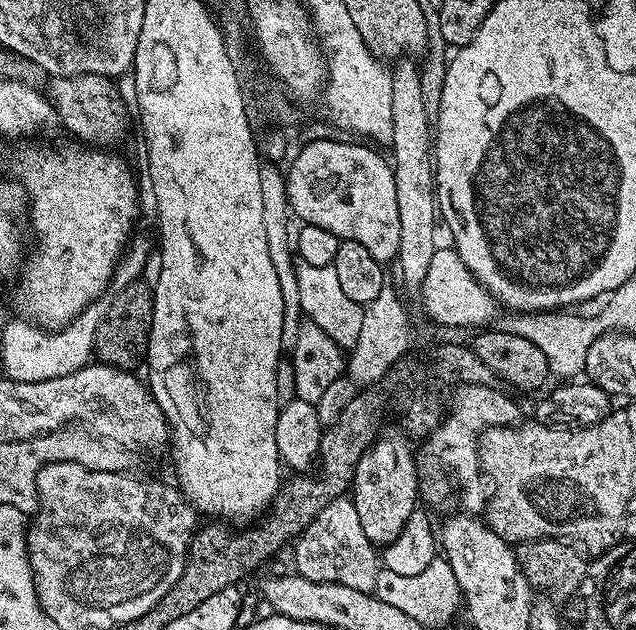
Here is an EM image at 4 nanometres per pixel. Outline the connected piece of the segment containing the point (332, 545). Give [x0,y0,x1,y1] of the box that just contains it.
[294,496,382,591]

